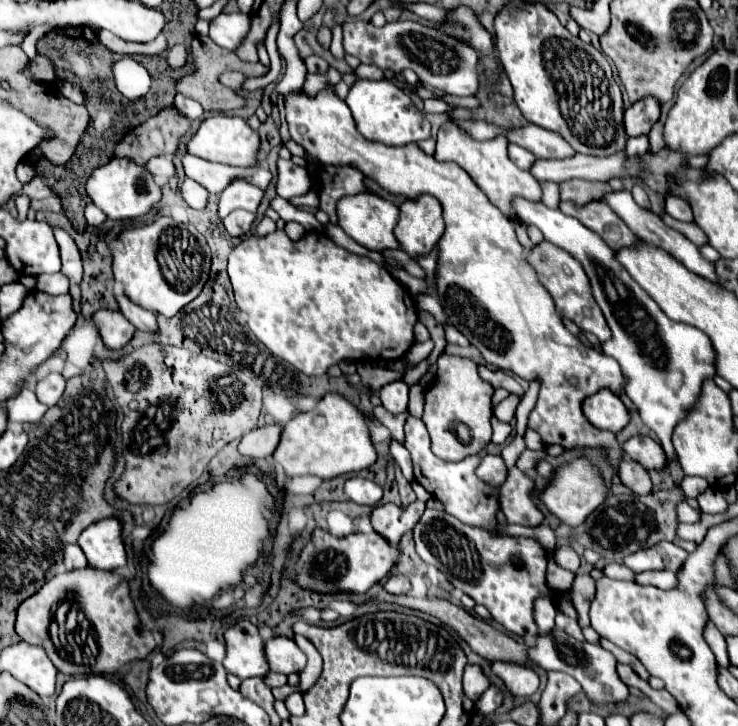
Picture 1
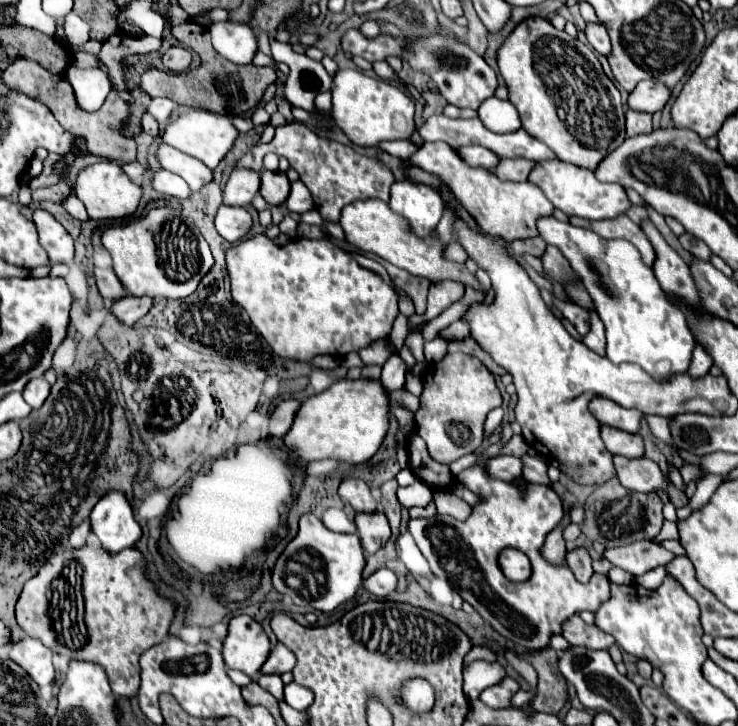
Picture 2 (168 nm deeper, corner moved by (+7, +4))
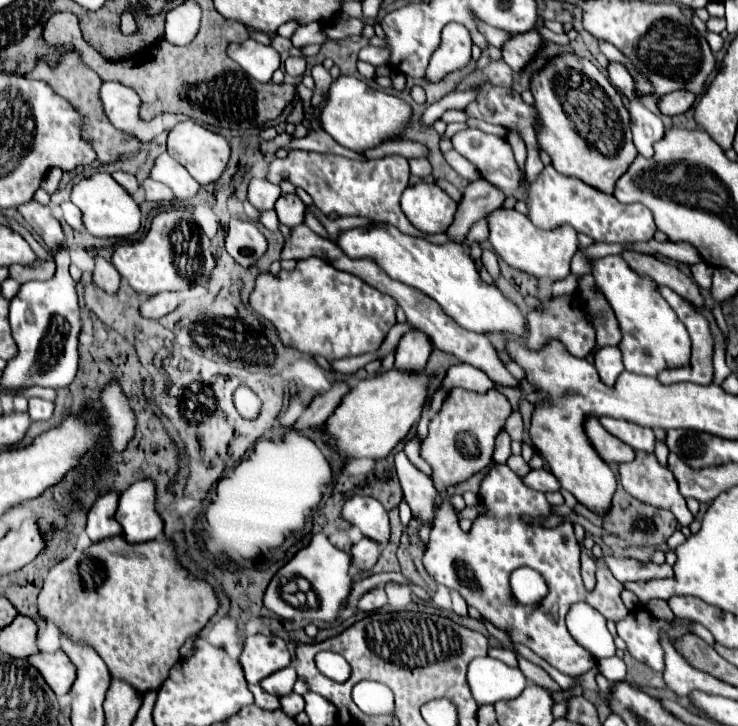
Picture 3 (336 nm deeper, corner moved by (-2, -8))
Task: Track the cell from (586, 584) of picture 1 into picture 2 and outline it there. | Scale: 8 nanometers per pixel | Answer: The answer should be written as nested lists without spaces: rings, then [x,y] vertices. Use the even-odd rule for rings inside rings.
[[[577,548],[573,552],[567,552],[567,564],[581,584],[587,584],[591,580],[593,568],[591,568],[591,556],[587,554],[587,550]]]

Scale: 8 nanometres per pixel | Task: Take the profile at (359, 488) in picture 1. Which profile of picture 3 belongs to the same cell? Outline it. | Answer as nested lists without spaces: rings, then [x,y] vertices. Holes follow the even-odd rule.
[[[352,496],[346,500],[342,518],[362,530],[362,534],[376,544],[386,546],[390,538],[390,522],[384,506],[370,496]]]

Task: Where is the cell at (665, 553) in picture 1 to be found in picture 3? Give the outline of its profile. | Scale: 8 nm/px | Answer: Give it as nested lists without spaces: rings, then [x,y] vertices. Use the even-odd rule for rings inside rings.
[[[604,556],[614,578],[622,584],[638,582],[638,580],[652,580],[652,578],[672,578],[672,566],[668,564],[654,564],[654,562],[638,562],[634,558],[616,558]]]

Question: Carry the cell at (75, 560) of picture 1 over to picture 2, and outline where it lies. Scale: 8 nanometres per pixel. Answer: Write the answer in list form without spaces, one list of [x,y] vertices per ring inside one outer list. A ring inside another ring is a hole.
[[[85,520],[83,524],[79,524],[79,526],[71,532],[71,536],[69,536],[71,546],[73,546],[73,548],[81,548],[81,546],[85,546],[85,538],[89,536],[89,532],[91,532],[91,528],[89,528],[89,520]]]

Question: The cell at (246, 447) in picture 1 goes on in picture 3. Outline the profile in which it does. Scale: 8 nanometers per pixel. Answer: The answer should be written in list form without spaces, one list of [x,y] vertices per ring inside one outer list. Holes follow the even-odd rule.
[[[334,382],[332,388],[324,394],[318,394],[310,406],[306,408],[306,412],[298,418],[298,422],[294,424],[296,430],[306,430],[306,428],[316,428],[322,426],[324,420],[328,420],[328,416],[336,410],[336,404],[340,404],[342,396],[346,396],[348,392],[348,384],[346,382]]]

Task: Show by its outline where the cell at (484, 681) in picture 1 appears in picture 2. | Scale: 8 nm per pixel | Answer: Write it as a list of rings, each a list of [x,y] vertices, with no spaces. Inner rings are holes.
[[[475,646],[471,652],[465,656],[465,660],[495,660],[495,652],[491,652],[485,646]]]

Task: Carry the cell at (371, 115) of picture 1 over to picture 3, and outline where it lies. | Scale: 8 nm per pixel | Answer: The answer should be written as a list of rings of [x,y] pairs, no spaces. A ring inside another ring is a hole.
[[[340,74],[320,108],[320,124],[338,144],[350,148],[354,152],[364,152],[366,148],[374,148],[390,138],[404,138],[406,122],[412,114],[412,108],[400,100],[398,96],[390,96],[382,90],[370,88],[356,76]]]

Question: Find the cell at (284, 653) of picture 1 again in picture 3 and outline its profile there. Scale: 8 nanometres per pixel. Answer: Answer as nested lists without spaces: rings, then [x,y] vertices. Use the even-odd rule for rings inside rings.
[[[292,666],[288,668],[282,668],[280,672],[264,678],[260,682],[260,686],[268,692],[268,694],[274,694],[274,696],[288,696],[292,692],[292,686],[296,682],[296,670]]]

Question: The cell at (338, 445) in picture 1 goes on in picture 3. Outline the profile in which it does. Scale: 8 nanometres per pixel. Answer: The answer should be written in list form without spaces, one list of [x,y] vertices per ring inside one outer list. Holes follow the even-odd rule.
[[[388,370],[376,378],[360,380],[340,402],[336,412],[326,422],[326,432],[334,436],[336,448],[342,458],[386,458],[390,450],[410,432],[418,422],[424,402],[428,398],[430,380],[418,372],[408,374],[402,370]]]

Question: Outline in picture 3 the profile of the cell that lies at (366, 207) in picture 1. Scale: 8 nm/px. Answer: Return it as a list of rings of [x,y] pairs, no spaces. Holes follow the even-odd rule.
[[[372,224],[368,228],[350,228],[346,232],[342,232],[336,240],[336,244],[350,256],[350,258],[372,258],[376,260],[392,278],[424,292],[426,296],[430,296],[432,300],[436,300],[440,304],[440,308],[464,330],[470,332],[478,332],[478,334],[492,334],[492,332],[508,332],[516,338],[524,338],[526,336],[526,322],[524,316],[520,312],[520,308],[508,300],[496,286],[486,284],[478,270],[476,264],[472,262],[472,258],[468,256],[468,252],[454,242],[446,242],[446,244],[432,244],[424,238],[416,238],[416,236],[406,236],[402,234],[398,228],[392,228],[390,224]]]

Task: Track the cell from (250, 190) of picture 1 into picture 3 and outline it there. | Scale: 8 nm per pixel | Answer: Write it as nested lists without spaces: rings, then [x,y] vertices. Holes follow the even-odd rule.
[[[252,178],[250,186],[248,186],[248,200],[256,210],[272,210],[276,200],[282,196],[280,186],[268,182],[268,180],[260,180],[260,178]]]

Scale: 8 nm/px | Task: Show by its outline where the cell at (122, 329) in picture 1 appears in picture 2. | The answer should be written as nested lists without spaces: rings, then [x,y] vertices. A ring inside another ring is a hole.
[[[127,296],[123,300],[117,300],[113,306],[111,306],[111,314],[121,320],[121,324],[127,324],[127,326],[135,326],[137,320],[141,316],[145,316],[149,312],[153,304],[153,298],[147,298],[147,296]]]

